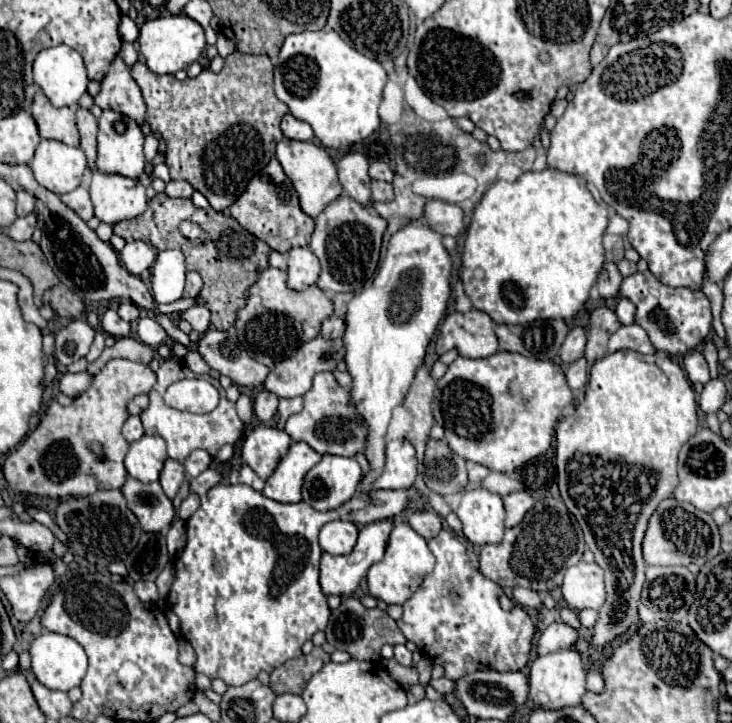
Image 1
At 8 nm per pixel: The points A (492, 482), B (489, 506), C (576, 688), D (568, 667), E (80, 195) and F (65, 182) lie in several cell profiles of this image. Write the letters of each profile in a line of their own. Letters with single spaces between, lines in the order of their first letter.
A
B
C D
E
F

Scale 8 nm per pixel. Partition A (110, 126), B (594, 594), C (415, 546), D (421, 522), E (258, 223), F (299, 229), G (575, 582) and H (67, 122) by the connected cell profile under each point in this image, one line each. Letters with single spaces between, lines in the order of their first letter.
A
B G
C
D
E F
H

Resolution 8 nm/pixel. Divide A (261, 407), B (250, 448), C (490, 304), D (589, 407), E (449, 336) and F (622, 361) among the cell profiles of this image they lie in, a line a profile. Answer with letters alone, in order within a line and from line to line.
A
B
C
D F
E

